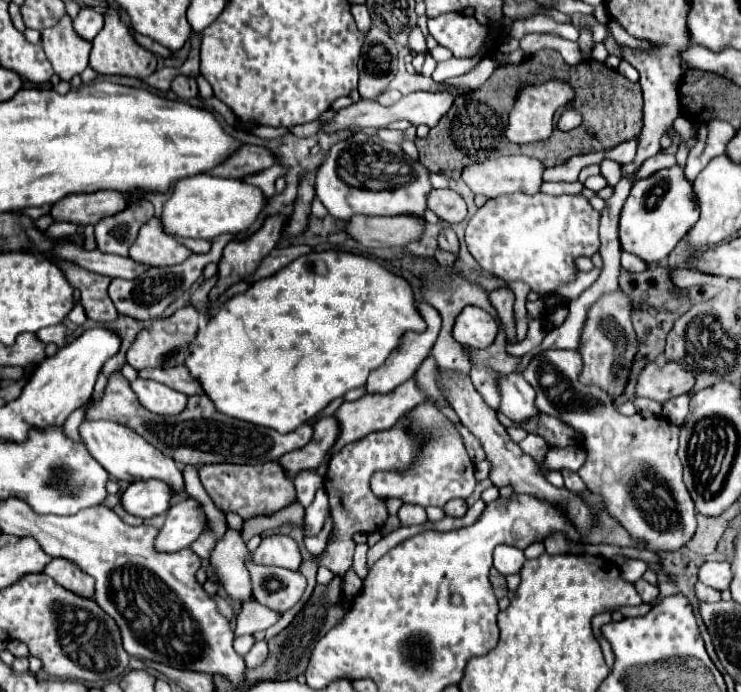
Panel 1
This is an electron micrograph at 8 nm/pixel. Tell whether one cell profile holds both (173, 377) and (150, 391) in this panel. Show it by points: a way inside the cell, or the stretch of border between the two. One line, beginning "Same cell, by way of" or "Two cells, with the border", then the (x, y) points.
Two cells, with the border (138, 377), (143, 380), (160, 382), (162, 385), (169, 386), (170, 389), (182, 392), (188, 397)

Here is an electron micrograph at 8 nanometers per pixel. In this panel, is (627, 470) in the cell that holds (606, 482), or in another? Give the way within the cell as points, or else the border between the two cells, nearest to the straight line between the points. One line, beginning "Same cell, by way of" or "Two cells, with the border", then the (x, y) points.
Same cell, by way of (616, 477)

